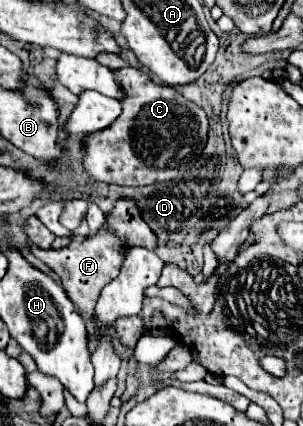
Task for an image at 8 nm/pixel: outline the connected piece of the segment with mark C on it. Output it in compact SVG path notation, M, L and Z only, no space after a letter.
M121 68L115 78L125 92L123 114L109 128L87 136L83 164L89 176L119 186L147 186L183 176L207 142L205 110L183 98L175 88L155 84L137 68Z

